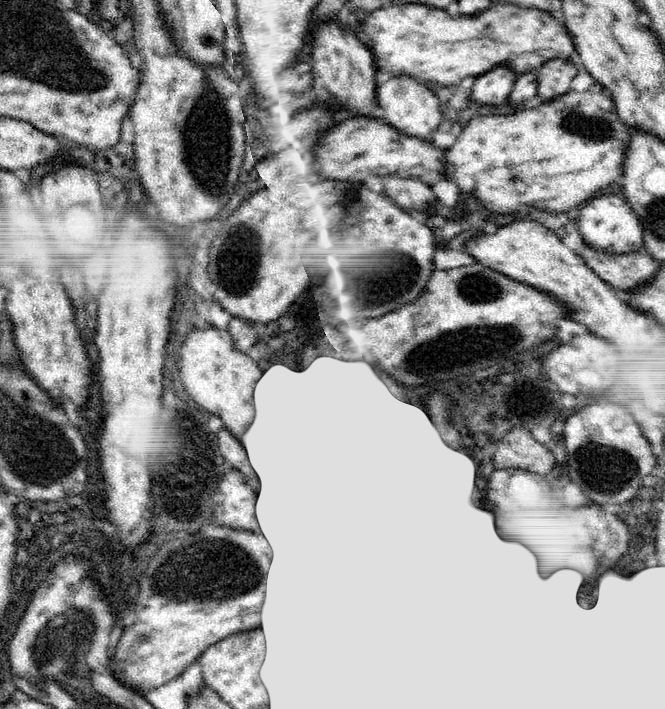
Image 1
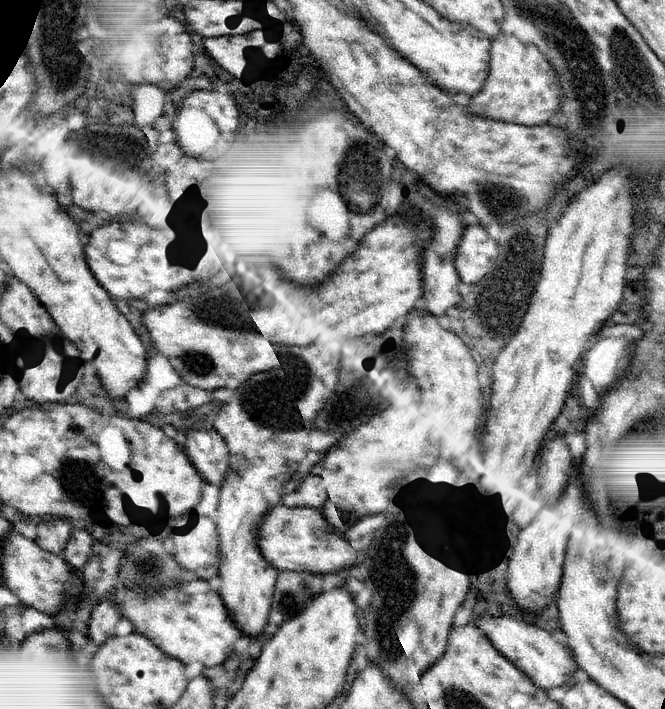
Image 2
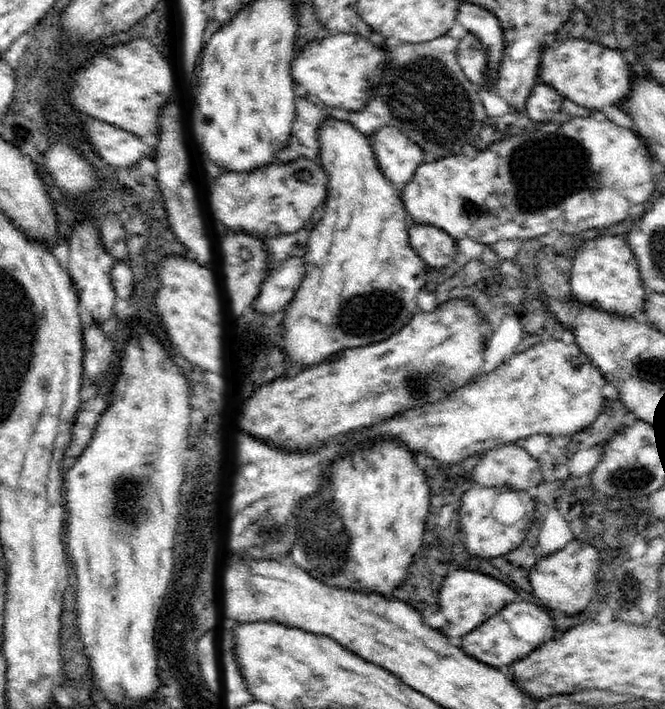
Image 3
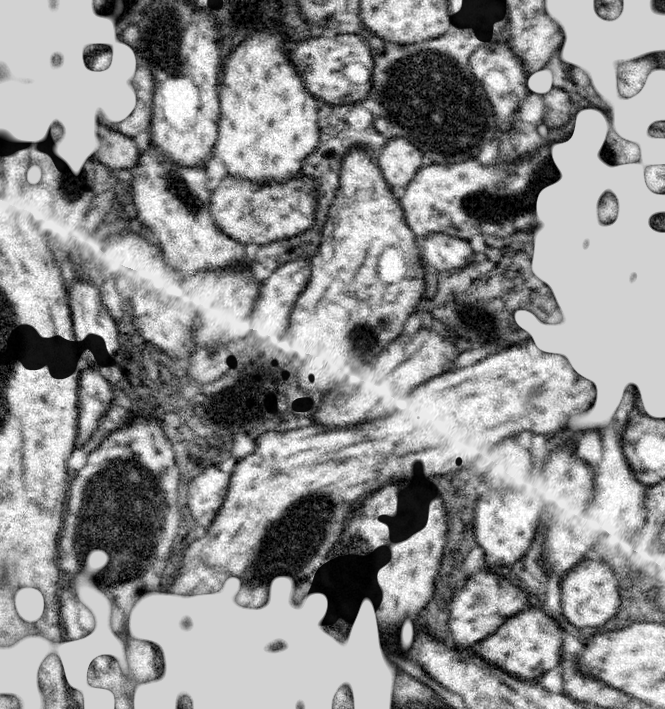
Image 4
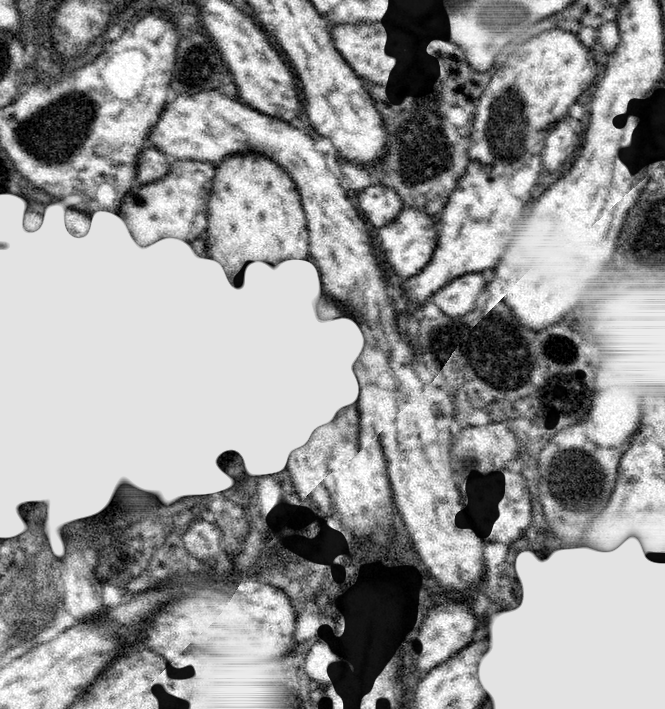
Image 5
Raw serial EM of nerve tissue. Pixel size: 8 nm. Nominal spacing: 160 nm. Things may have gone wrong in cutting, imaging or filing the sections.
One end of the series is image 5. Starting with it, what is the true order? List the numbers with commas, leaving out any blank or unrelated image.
5, 4, 3, 2, 1

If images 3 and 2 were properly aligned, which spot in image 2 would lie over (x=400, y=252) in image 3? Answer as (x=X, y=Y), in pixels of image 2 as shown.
(x=233, y=441)

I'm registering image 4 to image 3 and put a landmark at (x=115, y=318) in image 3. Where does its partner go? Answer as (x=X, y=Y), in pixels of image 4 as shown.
(x=104, y=324)

